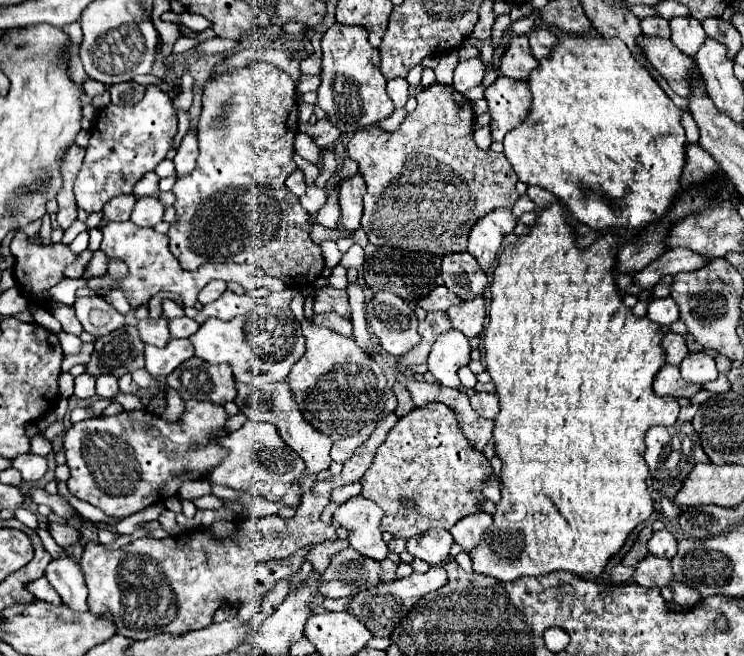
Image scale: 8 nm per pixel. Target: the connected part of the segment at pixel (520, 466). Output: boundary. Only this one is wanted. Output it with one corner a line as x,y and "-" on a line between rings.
550,205
548,209
540,211
540,213
538,213
538,221
536,221
536,225
532,225
530,233
528,233
528,235
520,235
516,243
504,247
504,251
502,251
500,257
498,257
498,265
496,265
496,269
494,269
494,281
492,281
492,285
490,285
490,315
488,315
490,321
488,321
486,333
484,333
484,361
486,361
486,371
488,371
490,377
492,377
492,383
494,383
494,387
496,387
496,395
498,395
498,401
500,401
500,413
498,413
496,419
494,419
494,421
496,421
496,427
494,427
494,447
496,447
496,455
502,459
502,471
500,471
502,497
500,497
500,501
496,503
496,513
492,515
492,519
494,519
492,531
484,531
480,543
478,543
468,555
470,555
470,559
472,559
472,569
474,569
476,573
490,575
490,577
496,577
496,579
500,579
500,581
514,581
514,579
520,579
522,575
546,575
546,573
554,573
554,571
568,571
568,573
574,573
574,575
594,575
594,577
600,577
602,571
604,571
604,567
606,567
606,563
610,561
612,555
616,555
616,553
622,549
622,545
624,545
624,541
628,539
628,535
632,533
632,529
634,529
636,525
644,523
644,521
652,515
652,511
654,511
654,509
652,509
652,499
650,499
648,489
646,489
648,467
646,467
646,463
644,463
644,451
646,451
644,435
646,435
646,431
648,431
650,427
654,427
654,425
664,425
664,427
674,425
676,419
678,419
678,411
680,411
680,405
678,405
676,397
658,397
658,395
652,391
654,375
658,373
658,369
660,369
662,365
666,365
666,361
664,361
664,349
662,349
662,345
660,345
660,341
662,341
662,331
660,331
658,325
652,323
648,317
642,317
642,319
640,319
640,317
634,317
632,311
630,311
628,307
624,307
624,303
622,303
622,297
620,297
618,287
616,287
616,281
614,281
614,265
616,265
616,249
614,249
614,245
618,243
618,235
616,235
616,233
606,233
606,235
602,235
592,247
588,247
588,249
578,249
578,247
576,247
576,241
574,241
574,239
576,239
576,237
574,237
574,229
564,221
564,217
566,217
566,209
560,207
560,205

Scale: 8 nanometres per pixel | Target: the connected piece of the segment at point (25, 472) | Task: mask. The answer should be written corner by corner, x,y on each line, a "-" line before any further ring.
28,453
28,455
18,455
16,459
12,459
12,467
20,471
22,481
30,483
30,481
40,481
46,473
46,457

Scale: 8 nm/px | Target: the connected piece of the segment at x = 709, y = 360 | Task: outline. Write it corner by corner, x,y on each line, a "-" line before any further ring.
692,353
692,355
688,355
682,361
682,365
680,365
680,373
682,373
684,381
696,383
696,385
714,381
718,377
718,369
716,369
714,357
706,355
706,353

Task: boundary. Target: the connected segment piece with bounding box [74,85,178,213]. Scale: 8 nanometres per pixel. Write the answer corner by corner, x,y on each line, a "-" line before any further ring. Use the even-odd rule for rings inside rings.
150,85
140,103
132,107
108,105
100,109
92,127
92,137
86,147
84,165
74,181
76,205
84,211
102,211
112,197
132,193
134,185
166,157
172,149
172,137
176,135
178,119
172,109
170,97
158,87
-
120,141
122,149
120,149

